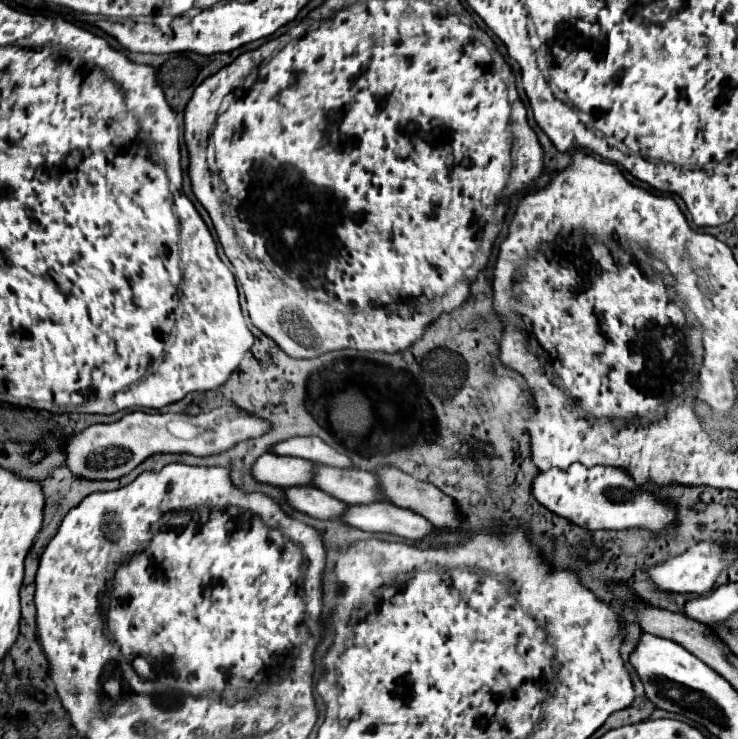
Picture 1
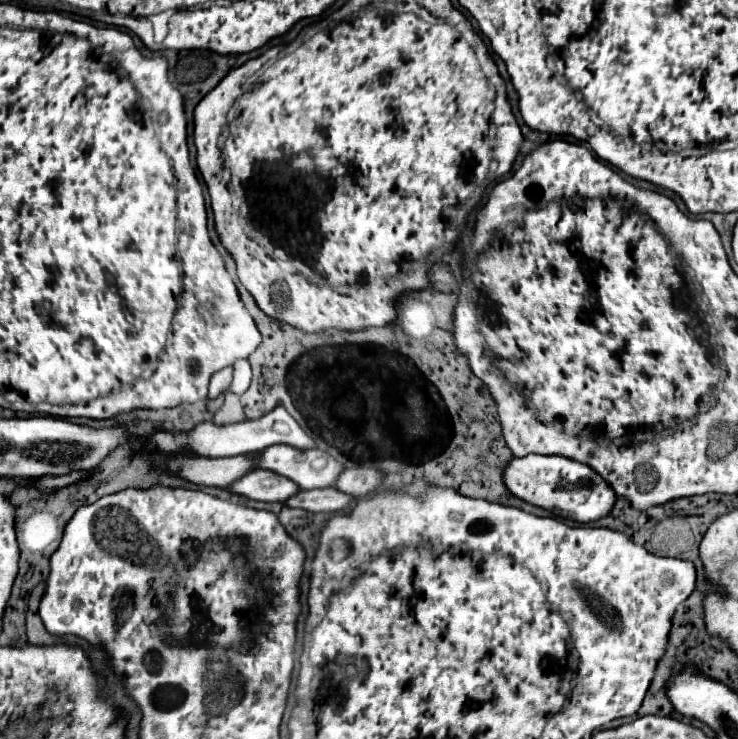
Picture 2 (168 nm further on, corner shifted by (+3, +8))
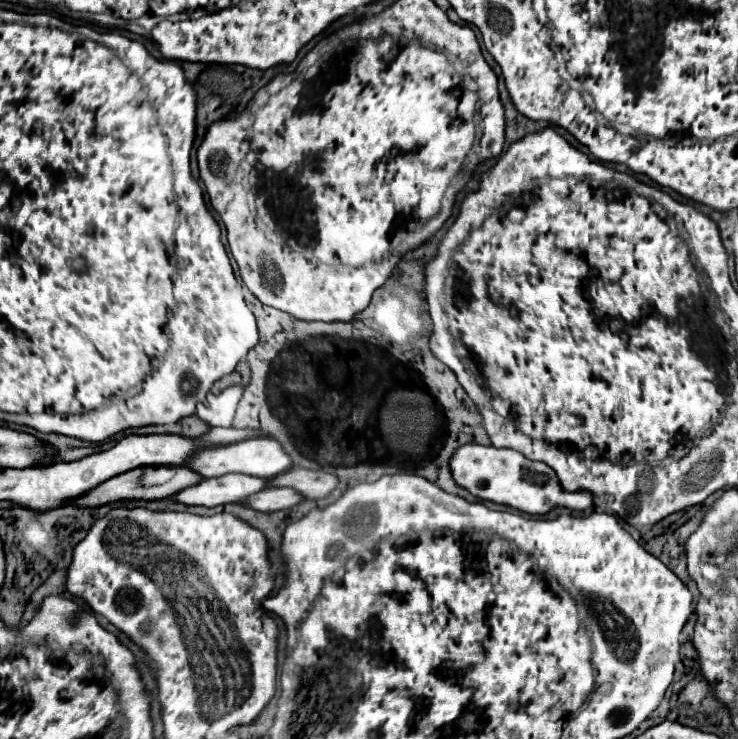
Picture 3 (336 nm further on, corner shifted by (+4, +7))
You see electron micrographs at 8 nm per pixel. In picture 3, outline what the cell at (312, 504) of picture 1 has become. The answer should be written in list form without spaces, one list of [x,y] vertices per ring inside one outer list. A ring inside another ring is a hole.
[[[222,475],[214,479],[202,479],[200,483],[182,489],[172,495],[176,503],[198,505],[198,507],[216,507],[224,503],[236,503],[244,497],[258,493],[266,487],[266,479],[250,475]]]

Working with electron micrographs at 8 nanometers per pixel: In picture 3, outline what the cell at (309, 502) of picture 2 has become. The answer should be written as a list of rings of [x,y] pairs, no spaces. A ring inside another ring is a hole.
[[[266,487],[258,493],[254,493],[252,497],[246,497],[242,501],[244,507],[254,509],[254,511],[280,511],[280,509],[288,509],[296,503],[300,503],[302,497],[300,493],[296,493],[294,489],[288,487]]]

